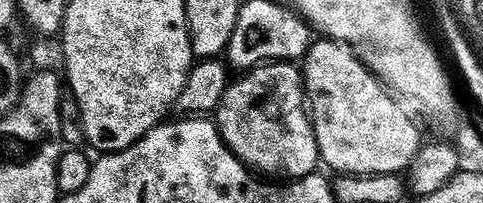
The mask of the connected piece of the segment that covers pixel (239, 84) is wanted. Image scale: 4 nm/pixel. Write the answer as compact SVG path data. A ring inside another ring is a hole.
M295 62L262 64L235 79L228 83L213 116L228 150L248 170L263 178L293 181L312 175L321 161L300 65Z

